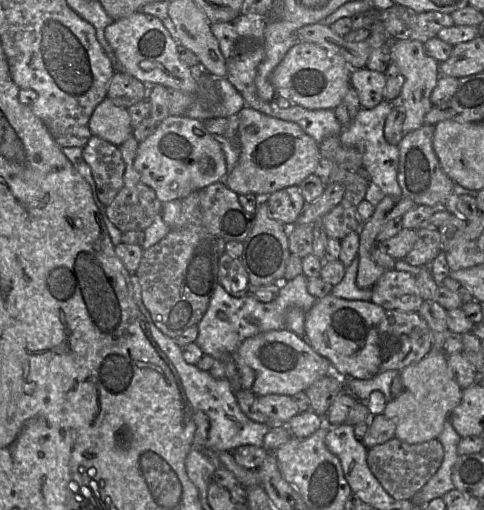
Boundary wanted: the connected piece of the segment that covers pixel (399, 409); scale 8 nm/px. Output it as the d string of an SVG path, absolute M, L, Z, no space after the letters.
M430 350L420 361L400 371L401 394L388 402L383 415L394 421L395 437L408 444L437 439L453 409L461 402L463 389L453 380L444 351Z

